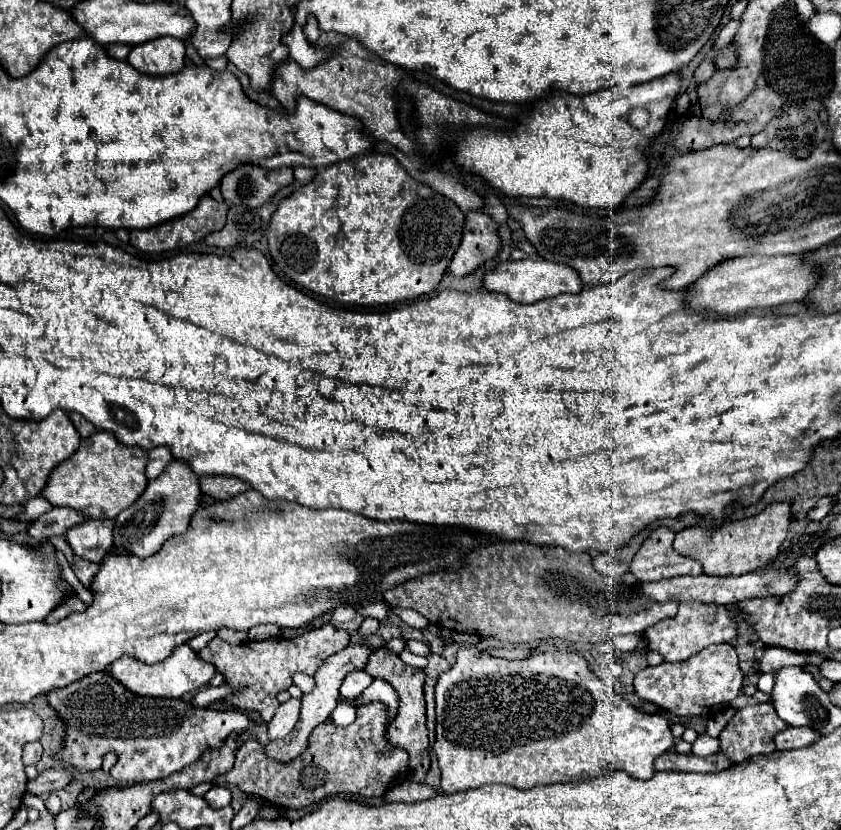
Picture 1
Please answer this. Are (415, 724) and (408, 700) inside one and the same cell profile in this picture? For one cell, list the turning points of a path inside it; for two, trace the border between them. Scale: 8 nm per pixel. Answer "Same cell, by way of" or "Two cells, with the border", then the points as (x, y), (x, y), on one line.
Same cell, by way of (412, 713)

